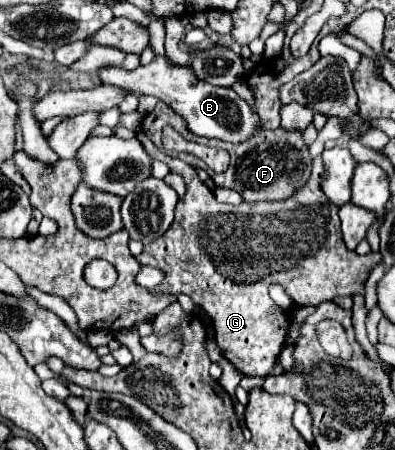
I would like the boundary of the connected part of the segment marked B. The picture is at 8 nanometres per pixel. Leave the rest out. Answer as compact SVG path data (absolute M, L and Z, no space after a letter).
M155 56L151 64L139 66L135 70L123 70L121 66L103 66L103 70L99 70L99 80L103 84L129 88L137 96L151 95L163 100L185 118L187 128L197 136L241 142L251 138L253 130L259 126L259 116L249 110L249 104L233 88L221 88L199 80L191 66L173 66L165 56Z

